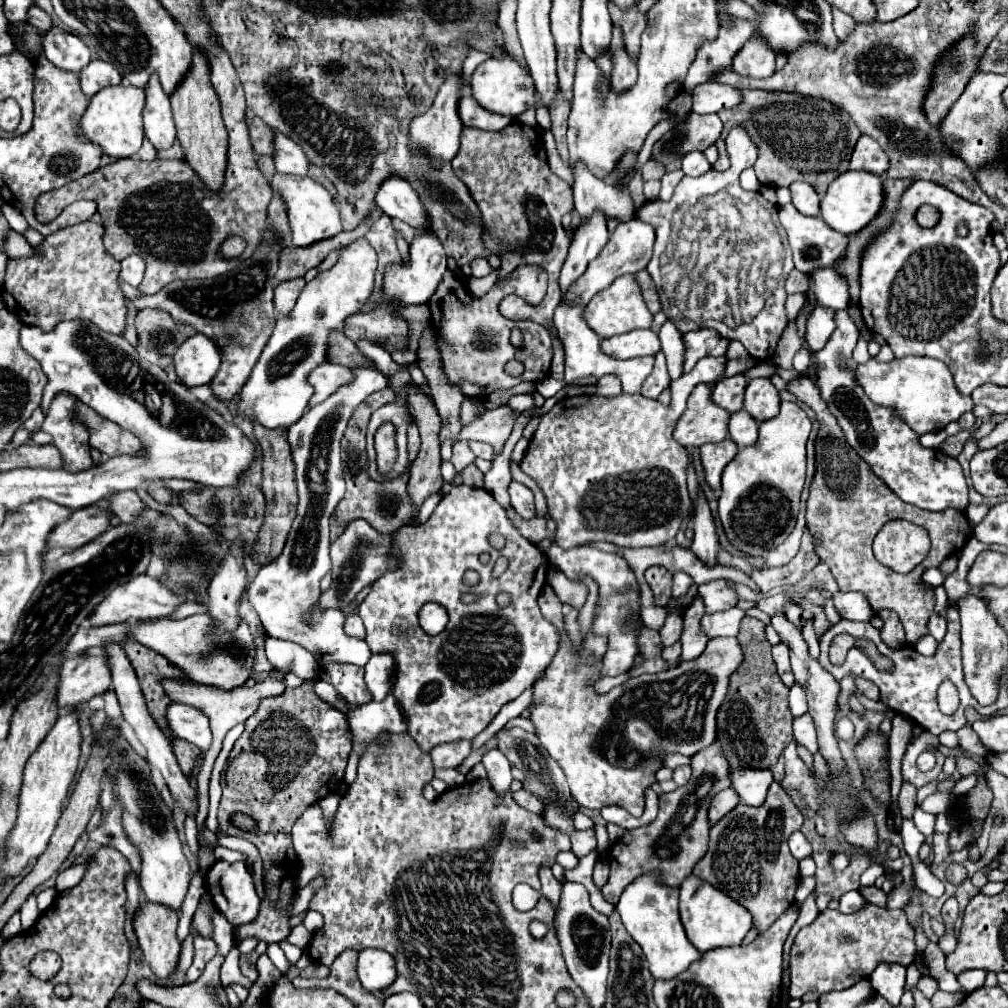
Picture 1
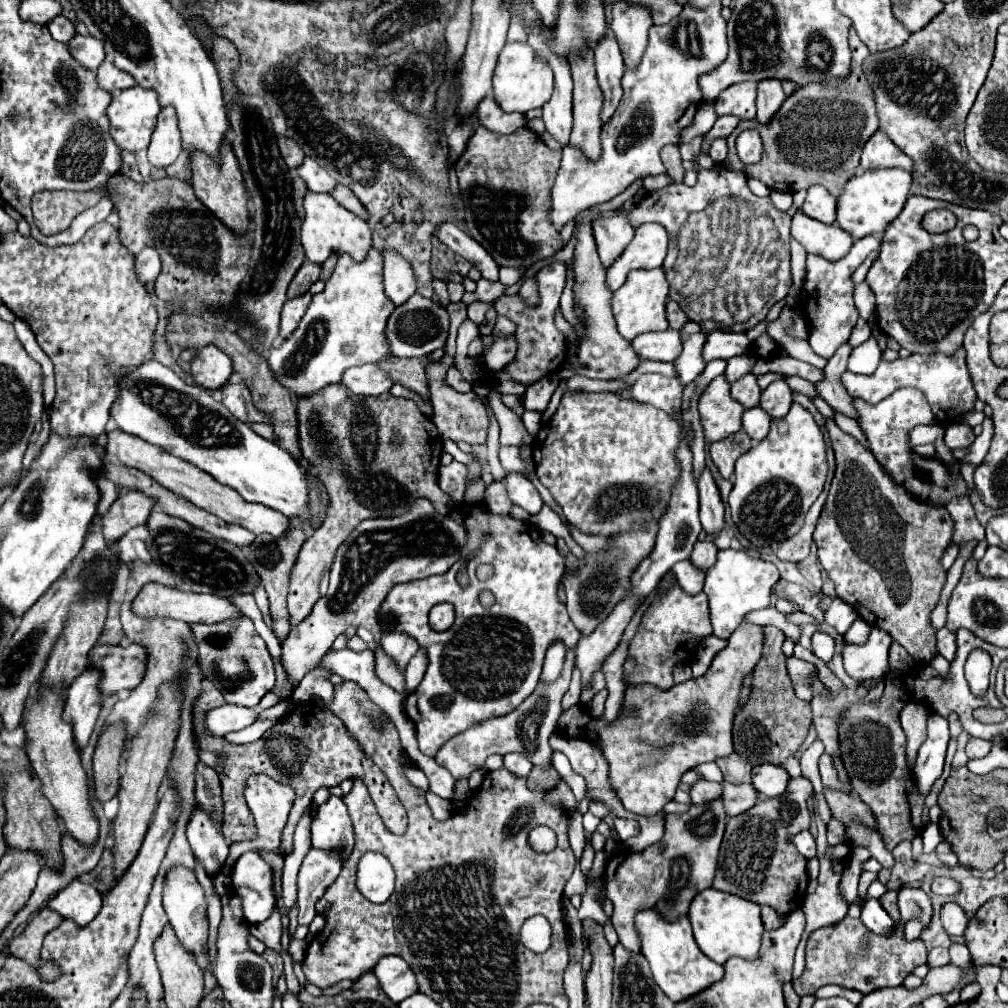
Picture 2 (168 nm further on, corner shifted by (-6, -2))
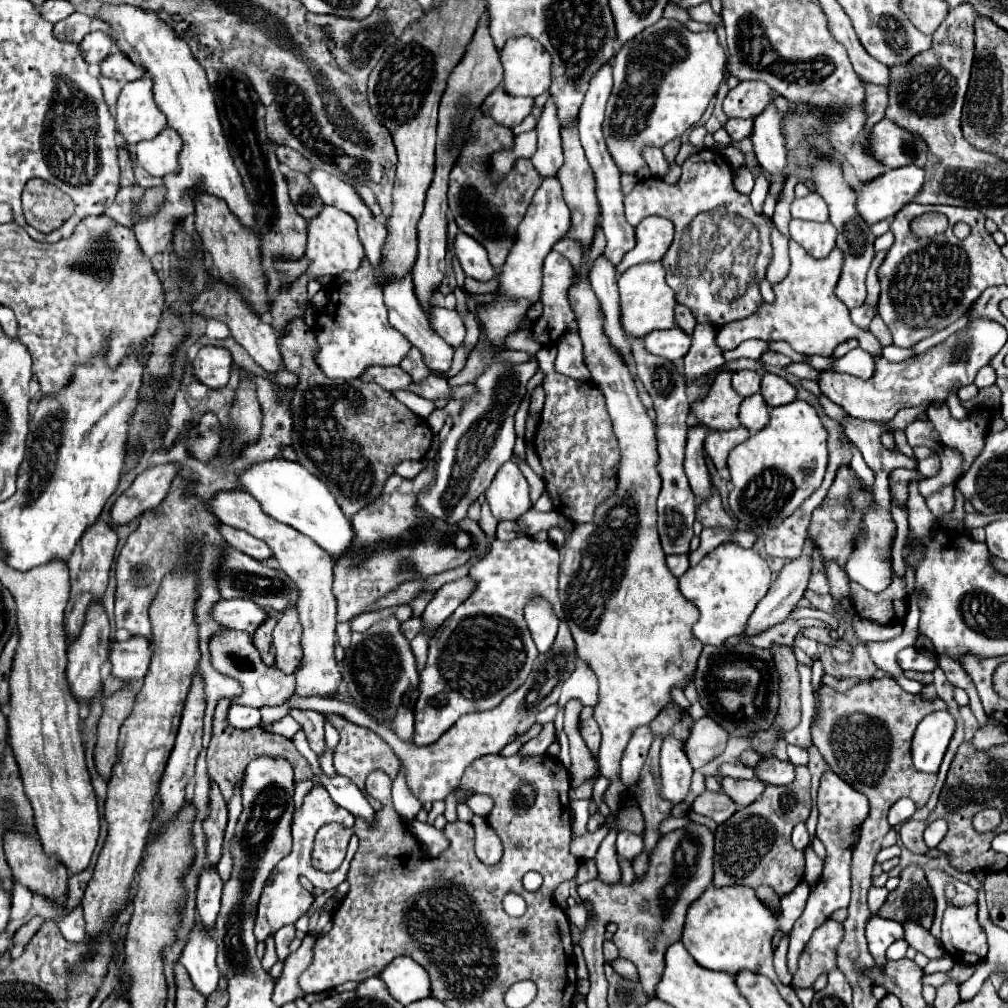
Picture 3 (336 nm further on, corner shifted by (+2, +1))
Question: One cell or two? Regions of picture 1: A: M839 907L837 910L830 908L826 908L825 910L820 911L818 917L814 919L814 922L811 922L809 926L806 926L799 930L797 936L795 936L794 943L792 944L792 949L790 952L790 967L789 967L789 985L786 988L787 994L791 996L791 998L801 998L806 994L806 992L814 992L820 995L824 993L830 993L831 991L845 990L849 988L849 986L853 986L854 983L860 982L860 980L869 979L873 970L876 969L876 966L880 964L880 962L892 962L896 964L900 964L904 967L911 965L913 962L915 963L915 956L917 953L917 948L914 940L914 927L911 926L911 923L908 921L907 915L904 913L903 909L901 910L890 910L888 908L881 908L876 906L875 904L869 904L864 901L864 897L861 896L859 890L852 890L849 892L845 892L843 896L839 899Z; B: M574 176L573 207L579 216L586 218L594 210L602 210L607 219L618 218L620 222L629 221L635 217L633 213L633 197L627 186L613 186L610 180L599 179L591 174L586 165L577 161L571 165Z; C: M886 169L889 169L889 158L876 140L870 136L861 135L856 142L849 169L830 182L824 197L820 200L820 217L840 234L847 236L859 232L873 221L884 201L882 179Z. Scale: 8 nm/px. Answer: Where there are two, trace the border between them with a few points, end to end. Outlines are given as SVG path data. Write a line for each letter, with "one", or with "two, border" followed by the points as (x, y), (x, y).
A: two, border (867, 903), (850, 913), (837, 910)
B: one
C: two, border (848, 169), (864, 169), (881, 176)

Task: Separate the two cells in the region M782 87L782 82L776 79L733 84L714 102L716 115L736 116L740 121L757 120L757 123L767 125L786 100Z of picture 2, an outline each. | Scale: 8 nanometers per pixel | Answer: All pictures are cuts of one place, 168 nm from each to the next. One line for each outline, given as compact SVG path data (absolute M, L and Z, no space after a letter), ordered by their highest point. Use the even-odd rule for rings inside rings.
M766 79L757 83L757 123L767 125L780 110L786 100L782 82L776 79Z
M747 81L725 88L714 102L718 117L736 116L740 121L755 120L757 116L757 82Z

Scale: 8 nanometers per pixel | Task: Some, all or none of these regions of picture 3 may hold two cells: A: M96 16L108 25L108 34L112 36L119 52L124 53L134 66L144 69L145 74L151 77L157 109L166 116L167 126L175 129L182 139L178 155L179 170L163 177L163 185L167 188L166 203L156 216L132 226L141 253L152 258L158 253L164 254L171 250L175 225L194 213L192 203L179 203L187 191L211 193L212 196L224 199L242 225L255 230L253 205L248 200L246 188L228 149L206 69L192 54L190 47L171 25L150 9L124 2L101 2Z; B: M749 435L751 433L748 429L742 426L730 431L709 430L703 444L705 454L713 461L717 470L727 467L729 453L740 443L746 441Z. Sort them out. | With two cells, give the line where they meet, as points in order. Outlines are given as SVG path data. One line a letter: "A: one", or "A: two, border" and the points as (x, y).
A: one
B: one

